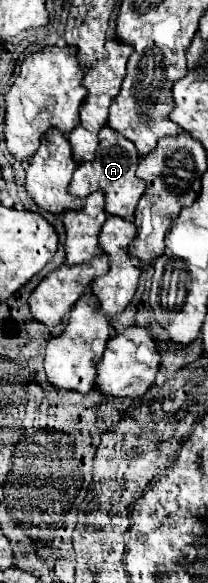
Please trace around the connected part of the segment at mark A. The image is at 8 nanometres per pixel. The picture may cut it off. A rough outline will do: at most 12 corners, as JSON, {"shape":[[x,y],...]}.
{"shape":[[107,126],[97,156],[77,166],[69,194],[105,194],[105,212],[133,218],[145,184],[137,152]]}

